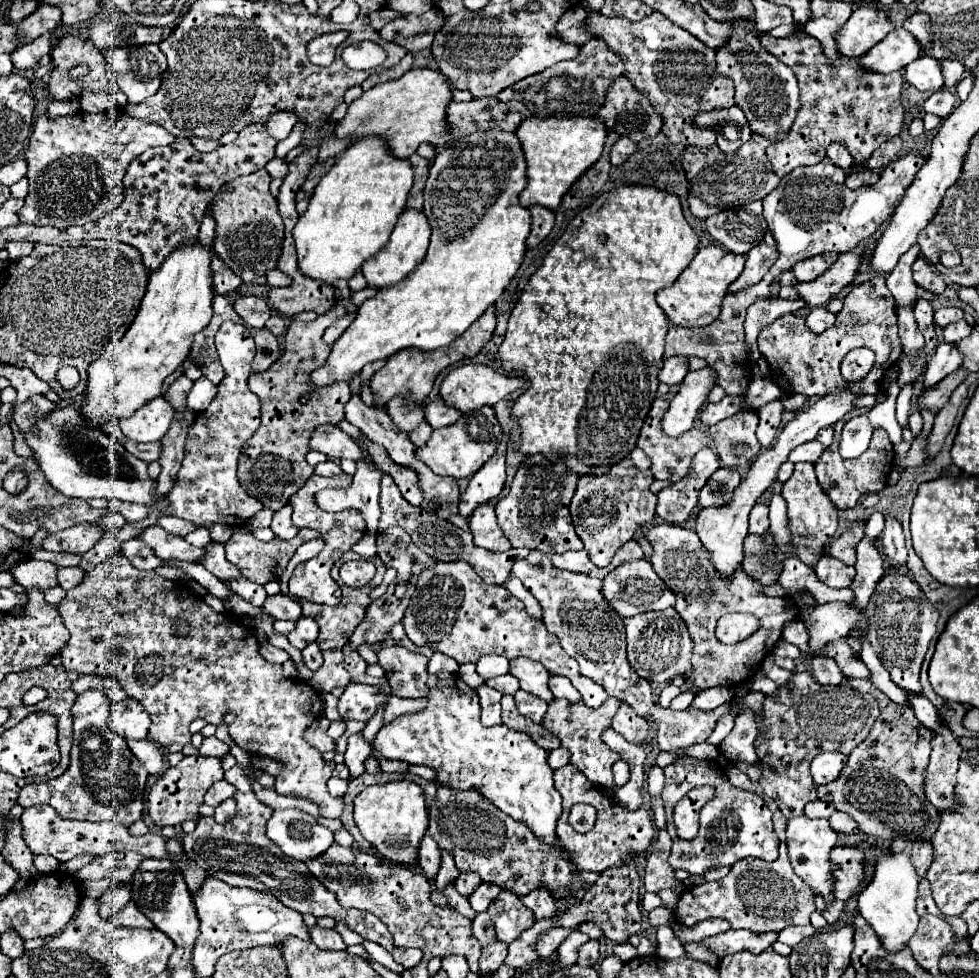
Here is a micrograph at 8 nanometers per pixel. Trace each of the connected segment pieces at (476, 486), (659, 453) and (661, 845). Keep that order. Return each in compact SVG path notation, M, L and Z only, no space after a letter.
M506 436L502 440L502 444L498 446L496 454L482 466L482 470L478 470L474 474L474 478L470 478L470 484L458 504L460 516L470 518L474 508L490 502L492 498L496 498L502 492L504 480L506 480L506 466L504 466L506 450L504 450L504 446L506 446Z
M656 398L654 400L654 406L650 410L650 416L646 418L646 424L642 426L642 432L640 432L640 438L638 438L638 448L642 448L646 452L646 456L652 460L654 478L678 482L678 480L682 480L690 472L692 458L702 448L708 448L710 446L710 436L704 430L700 430L700 428L692 428L692 430L686 432L686 436L678 436L678 438L666 436L664 430L662 430L662 416L664 416L666 410L668 410L668 400Z
M658 830L654 850L652 850L648 864L646 864L644 886L646 886L648 892L658 892L662 888L672 888L672 890L678 890L678 892L684 890L682 882L676 880L674 870L668 864L670 848L672 848L672 838L668 836L666 830Z

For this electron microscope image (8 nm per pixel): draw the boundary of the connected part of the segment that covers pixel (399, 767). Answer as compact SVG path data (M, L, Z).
M378 758L378 764L380 764L382 772L406 772L406 768L408 768L408 764L404 764L404 762L390 762L386 758Z

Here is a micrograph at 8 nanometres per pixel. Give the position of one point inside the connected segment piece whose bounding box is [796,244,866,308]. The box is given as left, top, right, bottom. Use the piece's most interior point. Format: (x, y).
(818, 292)

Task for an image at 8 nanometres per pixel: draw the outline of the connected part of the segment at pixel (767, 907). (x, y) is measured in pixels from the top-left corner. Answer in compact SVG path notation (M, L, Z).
M728 766L726 774L730 778L730 784L762 796L768 808L774 812L774 830L780 834L780 858L776 862L762 862L756 858L740 860L730 868L728 876L724 876L722 880L706 882L686 890L684 894L680 894L680 900L676 904L678 922L682 926L694 926L706 918L728 918L732 928L746 928L750 932L780 932L790 924L798 926L810 924L810 914L816 910L814 894L794 874L792 864L788 860L788 850L784 840L784 828L786 828L784 814L778 810L772 798L766 798L762 786L758 782L752 782L742 770Z

